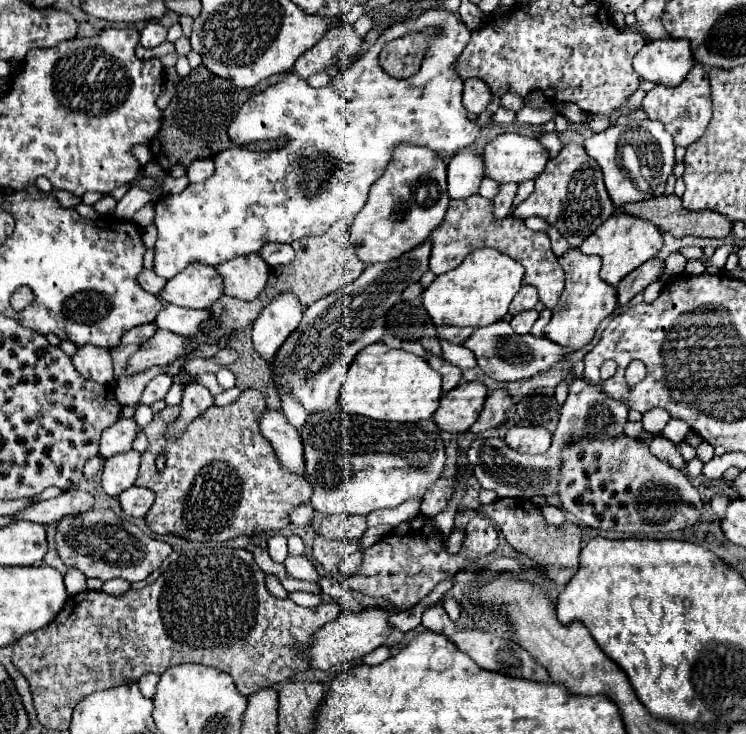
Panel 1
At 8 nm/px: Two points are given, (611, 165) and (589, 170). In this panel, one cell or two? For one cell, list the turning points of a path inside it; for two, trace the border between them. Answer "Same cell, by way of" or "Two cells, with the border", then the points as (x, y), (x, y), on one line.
Two cells, with the border (583, 146), (588, 156), (591, 156), (600, 165), (606, 190), (615, 207)

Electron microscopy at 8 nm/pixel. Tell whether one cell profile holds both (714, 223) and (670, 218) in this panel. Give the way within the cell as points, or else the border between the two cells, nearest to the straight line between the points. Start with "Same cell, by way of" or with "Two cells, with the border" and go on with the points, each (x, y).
Same cell, by way of (692, 225)

